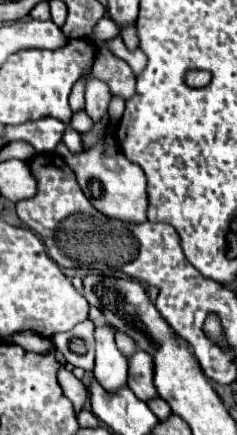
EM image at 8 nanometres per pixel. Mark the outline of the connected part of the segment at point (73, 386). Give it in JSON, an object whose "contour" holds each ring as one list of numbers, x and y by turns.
{"contour":[[64,367,58,369,58,383,60,383,64,395,74,403,74,409,76,409,76,413,78,413,78,411,82,409,82,405,86,403,86,399,88,399,88,391,86,391,84,383,78,381,78,379,72,375,72,371,66,371]]}

